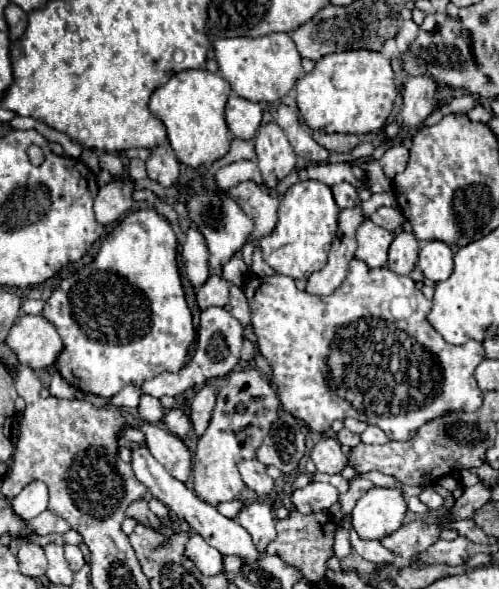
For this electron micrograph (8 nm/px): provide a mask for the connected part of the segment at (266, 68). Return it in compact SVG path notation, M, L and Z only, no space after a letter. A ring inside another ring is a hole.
M273 32L261 38L219 38L215 40L213 48L223 78L231 84L237 96L251 102L279 102L305 74L297 46L293 38L285 32Z

